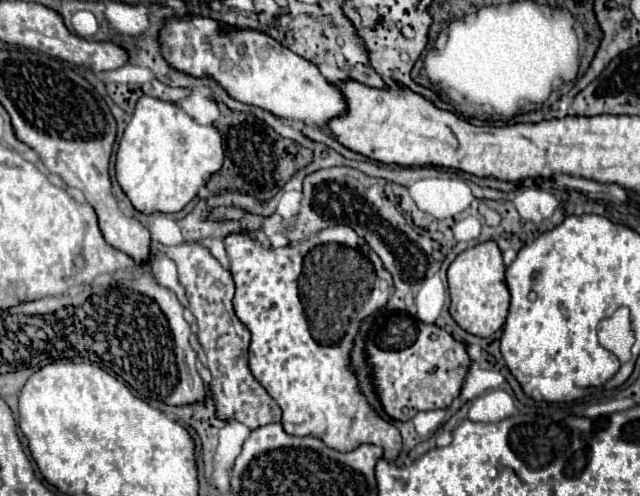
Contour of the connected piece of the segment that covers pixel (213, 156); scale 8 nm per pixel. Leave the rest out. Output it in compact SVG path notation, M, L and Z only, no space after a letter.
M140 97L118 147L116 179L138 211L178 213L196 197L204 177L222 167L222 159L222 139L216 127L198 125L170 101Z

